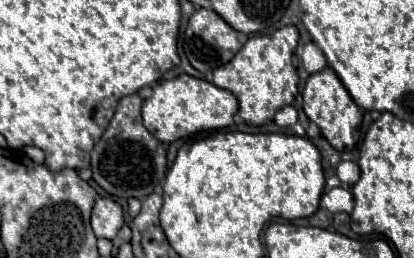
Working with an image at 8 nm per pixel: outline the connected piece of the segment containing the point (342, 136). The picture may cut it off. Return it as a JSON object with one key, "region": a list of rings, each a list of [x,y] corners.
{"region":[[[330,67],[310,75],[302,91],[302,97],[304,97],[304,113],[308,115],[310,121],[314,121],[320,127],[322,135],[330,141],[330,145],[338,151],[350,151],[358,141],[358,117],[362,123],[362,111],[358,115],[360,107],[354,103],[354,99],[338,79],[338,75]]]}

